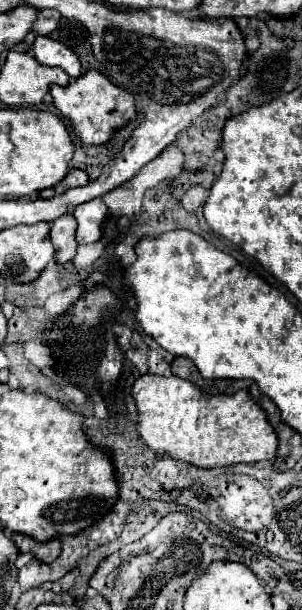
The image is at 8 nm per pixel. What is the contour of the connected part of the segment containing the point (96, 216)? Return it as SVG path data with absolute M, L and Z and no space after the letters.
M92 199L92 201L76 205L76 209L72 211L72 215L78 221L76 241L80 245L96 243L96 241L102 239L100 225L108 217L108 207L102 203L102 199Z

